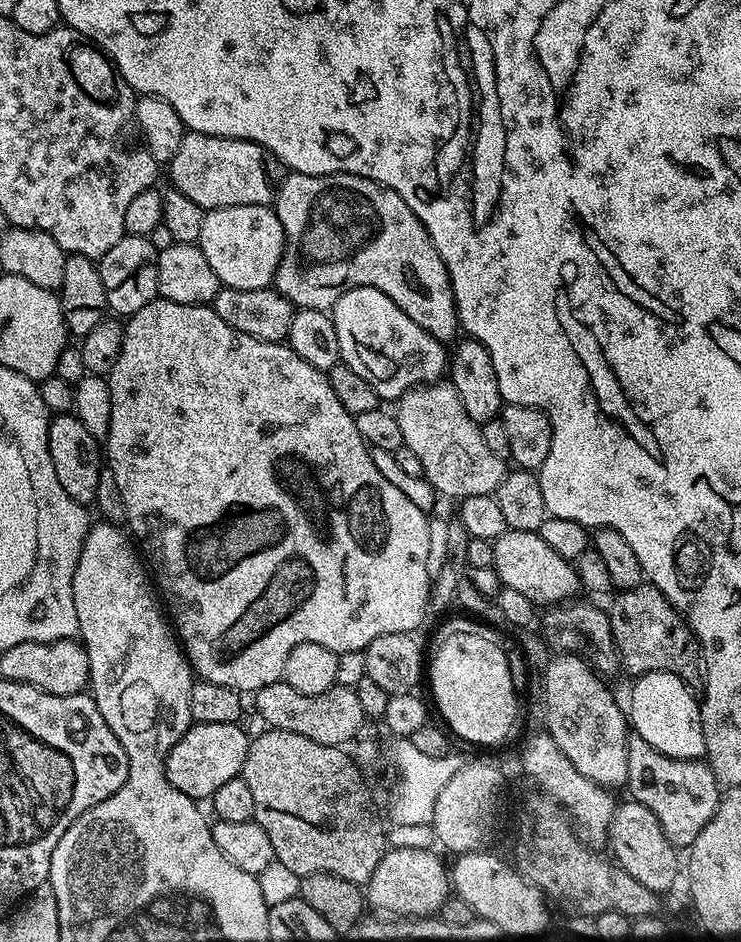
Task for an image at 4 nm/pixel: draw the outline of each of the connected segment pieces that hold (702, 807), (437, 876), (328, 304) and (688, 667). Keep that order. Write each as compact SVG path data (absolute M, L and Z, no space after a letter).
M638 735L628 737L626 754L626 785L631 799L642 802L646 810L654 810L654 818L662 822L666 838L678 850L687 849L689 844L702 834L702 826L710 822L720 801L720 787L714 778L712 768L703 759L683 760L667 757L650 746Z
M392 848L384 853L378 870L368 879L366 900L384 914L428 918L439 913L450 895L450 872L446 860L428 848Z
M289 171L281 180L280 187L276 189L274 211L278 222L282 222L285 233L296 232L296 241L293 244L291 241L290 247L285 251L284 258L276 271L274 287L297 309L323 308L331 310L338 298L349 295L353 290L375 290L379 295L390 298L390 302L394 302L394 306L398 306L398 310L404 312L406 318L410 318L416 324L417 329L427 334L433 341L449 342L448 340L455 341L457 339L456 332L461 331L460 319L456 313L456 299L452 293L452 283L446 262L438 254L430 234L424 229L422 222L414 214L414 210L410 210L410 206L406 206L406 202L402 202L402 198L394 190L384 188L373 180L352 176L348 172L338 172L334 176L311 176L310 174Z
M647 582L615 593L616 601L607 609L608 621L614 634L620 668L632 672L633 677L650 671L669 671L677 675L688 688L695 689L702 680L700 643L692 627L684 621L680 611Z

